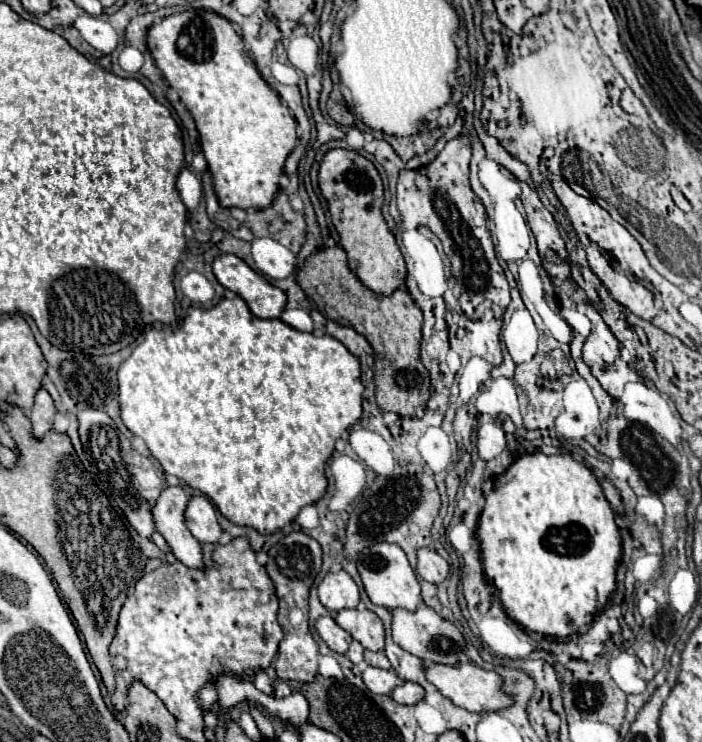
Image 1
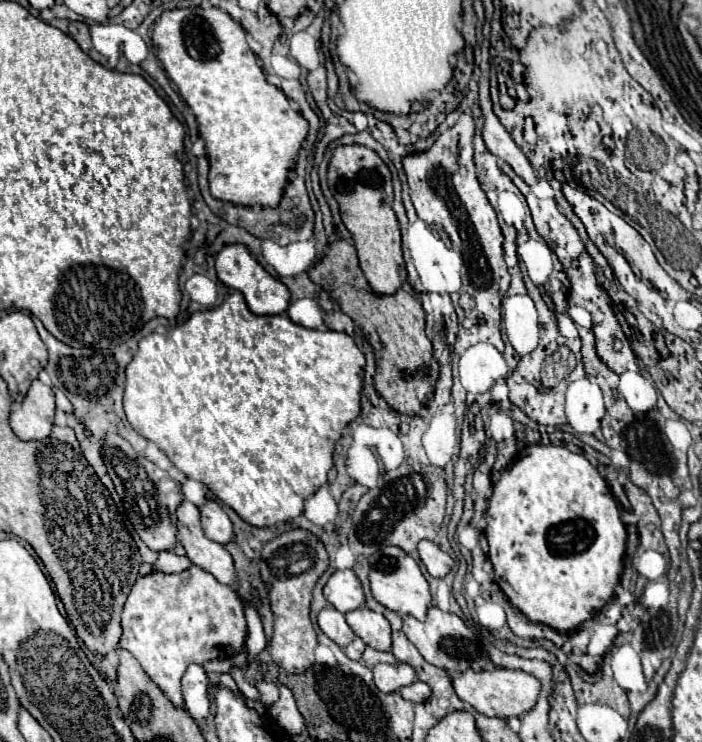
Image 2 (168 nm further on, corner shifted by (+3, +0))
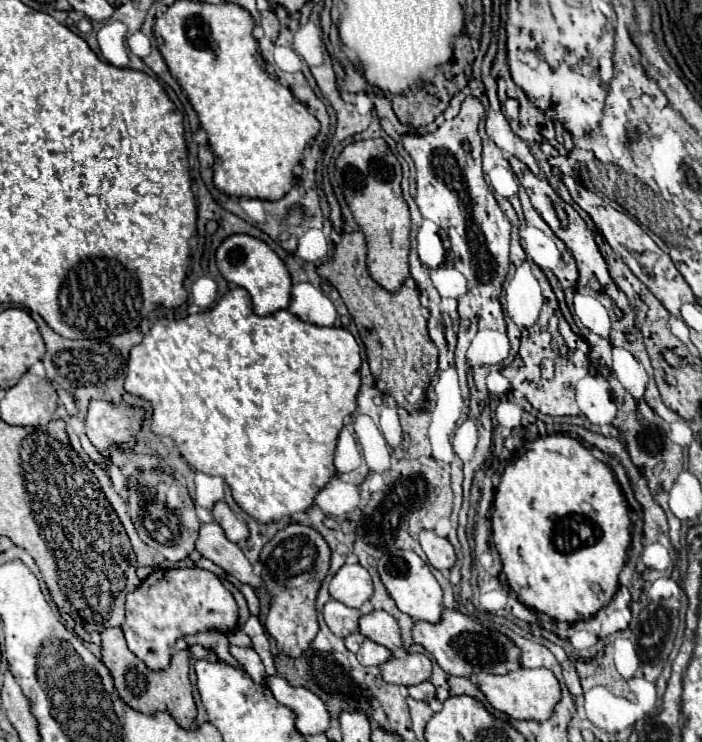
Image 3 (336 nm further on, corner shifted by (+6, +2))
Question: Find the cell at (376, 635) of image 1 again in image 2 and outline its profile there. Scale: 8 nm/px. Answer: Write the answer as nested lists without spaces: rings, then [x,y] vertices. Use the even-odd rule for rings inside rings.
[[[357,608],[345,614],[353,632],[375,650],[391,650],[391,626],[383,614],[369,608]]]

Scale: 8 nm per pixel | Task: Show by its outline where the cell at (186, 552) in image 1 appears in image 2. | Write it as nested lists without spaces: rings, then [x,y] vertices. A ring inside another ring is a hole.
[[[185,500],[183,506],[179,506],[177,526],[179,526],[179,542],[185,546],[191,562],[211,572],[221,584],[229,586],[235,584],[237,572],[233,556],[223,544],[217,544],[205,536],[199,508]]]

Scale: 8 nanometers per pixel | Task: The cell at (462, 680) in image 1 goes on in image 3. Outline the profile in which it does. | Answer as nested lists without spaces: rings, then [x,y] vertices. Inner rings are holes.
[[[518,668],[504,676],[492,676],[480,672],[474,680],[494,710],[516,720],[546,720],[550,718],[552,708],[560,700],[560,684],[556,676],[546,668],[534,668],[534,670]]]

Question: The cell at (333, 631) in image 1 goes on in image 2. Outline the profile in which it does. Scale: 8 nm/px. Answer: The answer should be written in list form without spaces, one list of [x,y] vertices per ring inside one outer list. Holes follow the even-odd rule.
[[[323,608],[319,612],[319,628],[339,646],[345,648],[349,642],[355,640],[355,632],[345,622],[345,616],[335,608]]]

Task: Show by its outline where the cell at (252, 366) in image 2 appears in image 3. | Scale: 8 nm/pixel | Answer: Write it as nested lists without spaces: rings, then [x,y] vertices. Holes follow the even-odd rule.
[[[232,288],[228,290],[220,302],[204,312],[192,314],[182,320],[158,320],[150,332],[142,338],[138,346],[132,348],[130,360],[128,360],[128,372],[126,372],[126,382],[124,390],[132,396],[138,396],[152,406],[152,432],[156,436],[168,436],[174,440],[176,448],[180,450],[182,458],[196,470],[204,472],[210,476],[220,476],[232,490],[234,502],[256,522],[260,524],[270,524],[278,522],[284,516],[290,516],[294,512],[308,510],[314,502],[314,496],[324,488],[324,484],[334,476],[334,450],[336,450],[336,438],[338,432],[344,426],[346,416],[350,416],[356,410],[356,396],[360,390],[360,348],[354,336],[346,328],[320,328],[314,324],[302,322],[298,316],[290,314],[288,310],[278,310],[270,316],[258,316],[252,312],[250,296],[244,288]]]

